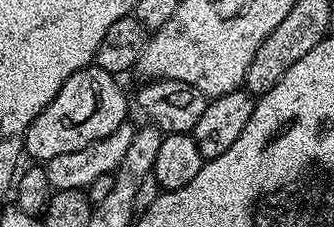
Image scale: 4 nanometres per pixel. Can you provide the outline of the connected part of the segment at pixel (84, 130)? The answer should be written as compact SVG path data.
M97 64L88 65L85 69L80 69L79 71L75 71L75 75L71 75L71 79L67 79L63 83L63 87L59 87L59 95L55 95L55 99L51 99L51 103L47 103L47 107L43 107L41 109L41 113L36 117L35 120L31 123L31 127L25 133L25 147L24 152L26 154L29 153L33 156L32 160L37 163L44 163L50 161L51 159L55 159L55 155L67 155L71 151L79 151L82 147L87 147L87 143L95 143L99 139L107 139L107 135L111 135L119 128L121 125L126 124L127 117L125 117L125 112L128 111L129 105L125 102L125 93L121 90L121 85L116 76L114 74L108 73L107 71L103 71L99 68Z

